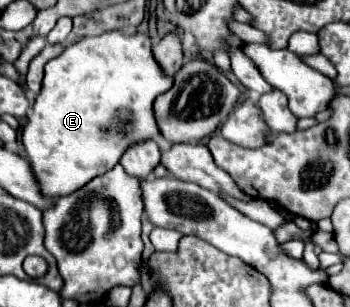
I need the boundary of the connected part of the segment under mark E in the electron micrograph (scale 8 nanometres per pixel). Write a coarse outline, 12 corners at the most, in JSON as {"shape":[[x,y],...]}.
{"shape":[[146,34],[46,64],[22,144],[68,196],[156,138],[168,78]]}

